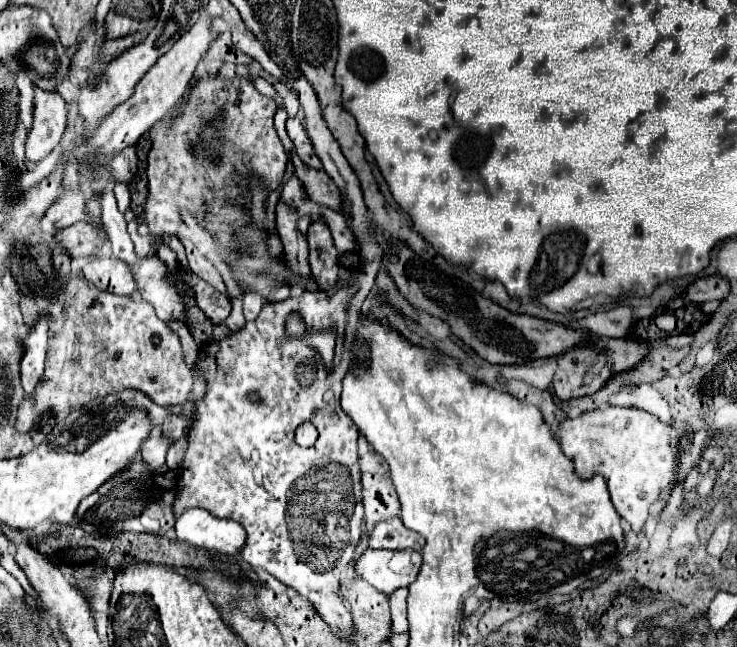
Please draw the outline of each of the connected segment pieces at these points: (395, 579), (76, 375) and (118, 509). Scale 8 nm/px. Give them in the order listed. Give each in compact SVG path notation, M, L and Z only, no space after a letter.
M367 549L359 557L355 571L375 589L391 595L395 589L409 587L415 581L421 571L421 553L413 549Z
M97 289L81 291L73 297L73 303L65 305L61 327L51 335L47 345L45 371L35 387L31 397L25 397L17 409L15 429L17 433L31 431L35 419L43 415L59 415L71 407L85 407L95 399L105 399L111 393L123 393L127 389L141 391L157 405L181 405L189 399L193 387L191 369L183 363L183 351L179 345L179 337L171 333L171 329L155 315L155 309L147 301L137 301L131 297L121 297Z
M135 457L135 461L131 461L119 475L111 477L111 481L105 481L97 489L97 495L103 495L103 499L83 515L83 521L99 525L103 529L103 535L115 535L125 531L165 535L175 525L173 503L177 495L171 489L161 489L159 485L155 485L153 475L153 467L147 465L141 457Z

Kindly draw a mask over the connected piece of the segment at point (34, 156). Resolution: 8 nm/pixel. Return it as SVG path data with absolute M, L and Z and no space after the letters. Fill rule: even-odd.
M35 87L33 97L33 123L27 135L27 159L41 161L59 143L67 121L67 103L59 93Z

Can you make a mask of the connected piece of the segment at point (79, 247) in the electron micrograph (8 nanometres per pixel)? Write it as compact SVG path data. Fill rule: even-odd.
M71 225L55 233L55 243L63 247L63 251L73 257L89 257L93 251L101 249L105 243L105 233L101 227L91 225Z

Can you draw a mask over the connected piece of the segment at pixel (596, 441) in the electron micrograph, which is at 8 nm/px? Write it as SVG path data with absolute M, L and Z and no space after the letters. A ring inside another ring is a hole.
M607 407L563 421L555 435L561 441L563 453L573 459L575 473L579 477L587 479L593 473L601 473L607 481L613 505L633 505L629 525L635 533L641 533L651 505L657 503L661 493L673 483L673 479L679 477L683 455L689 455L695 449L693 429L679 435L675 447L671 445L671 429L671 423L661 421L643 409ZM623 451L629 451L627 457L623 457Z

